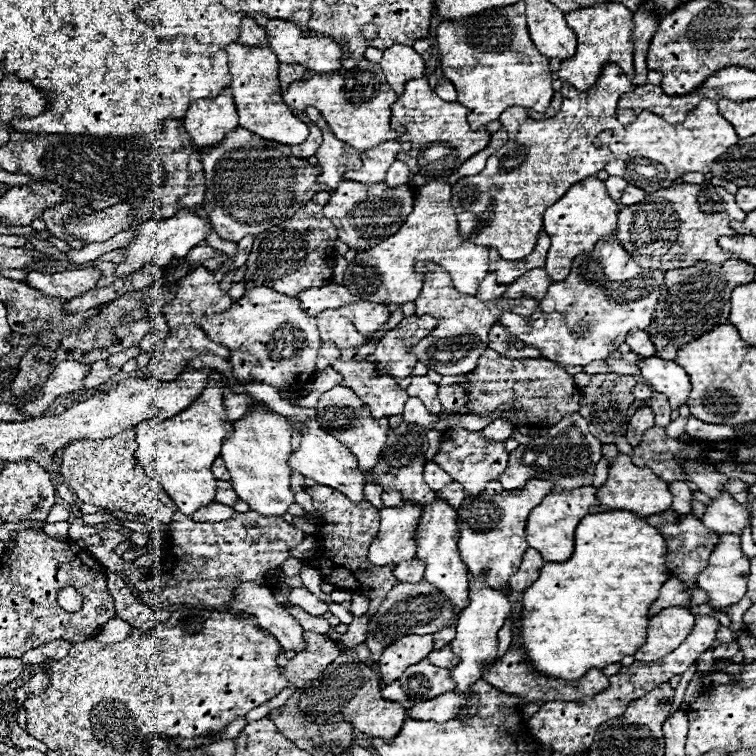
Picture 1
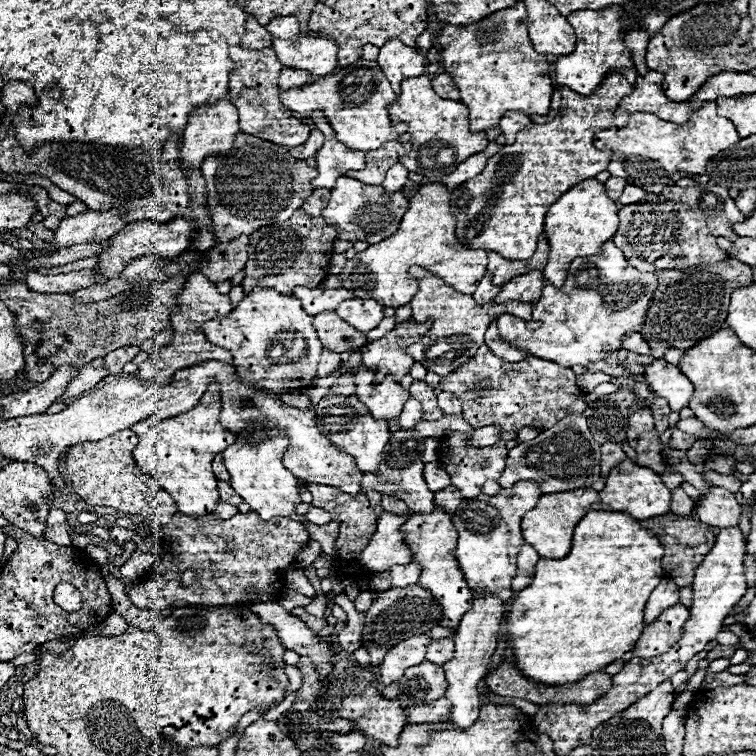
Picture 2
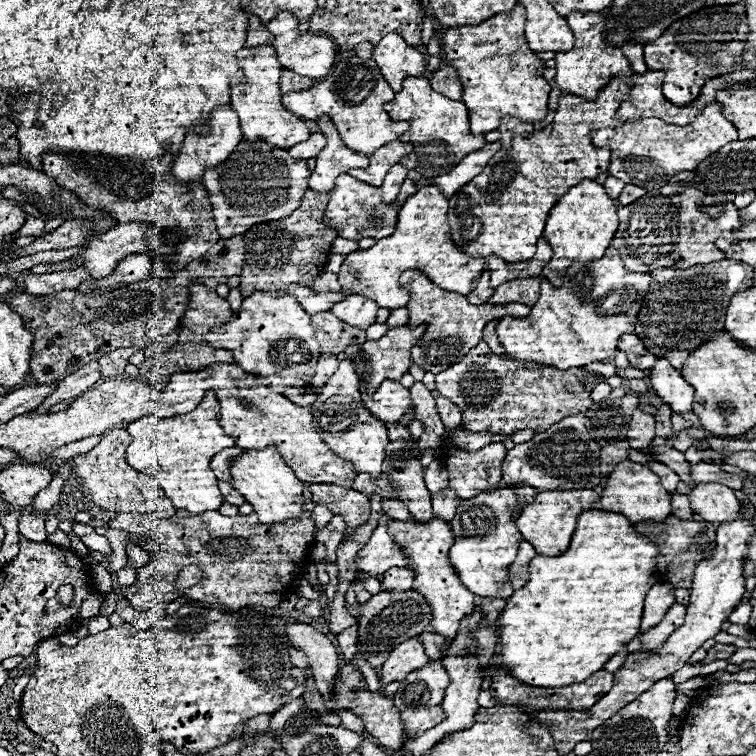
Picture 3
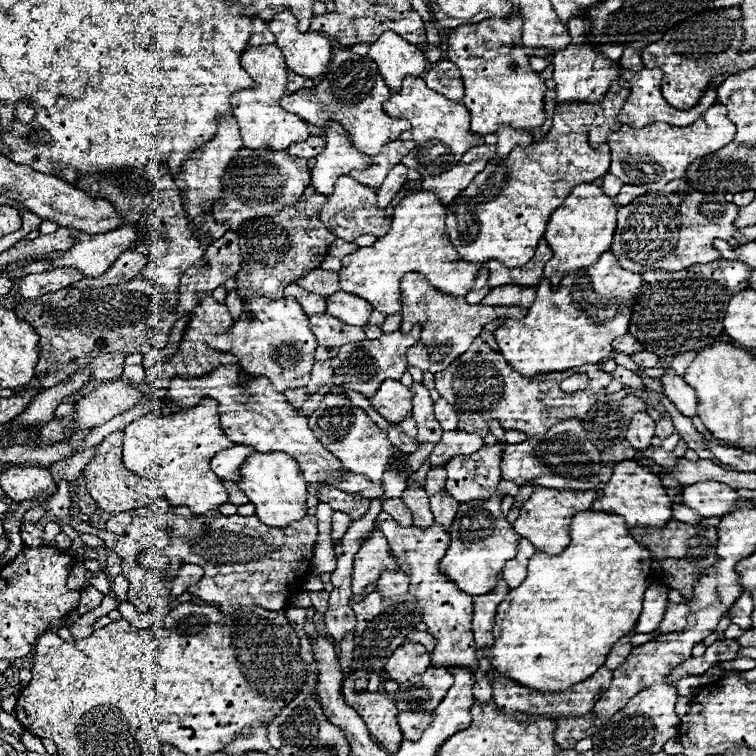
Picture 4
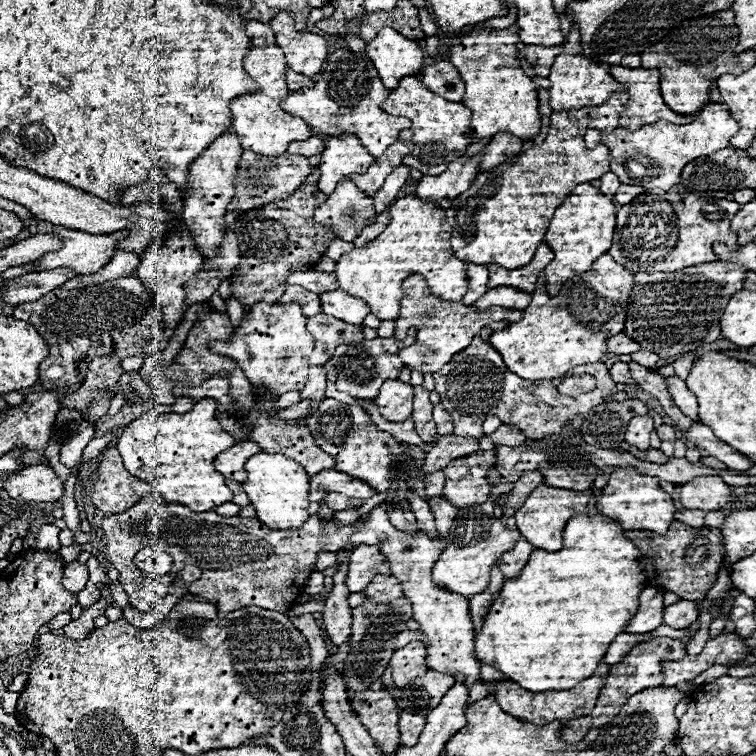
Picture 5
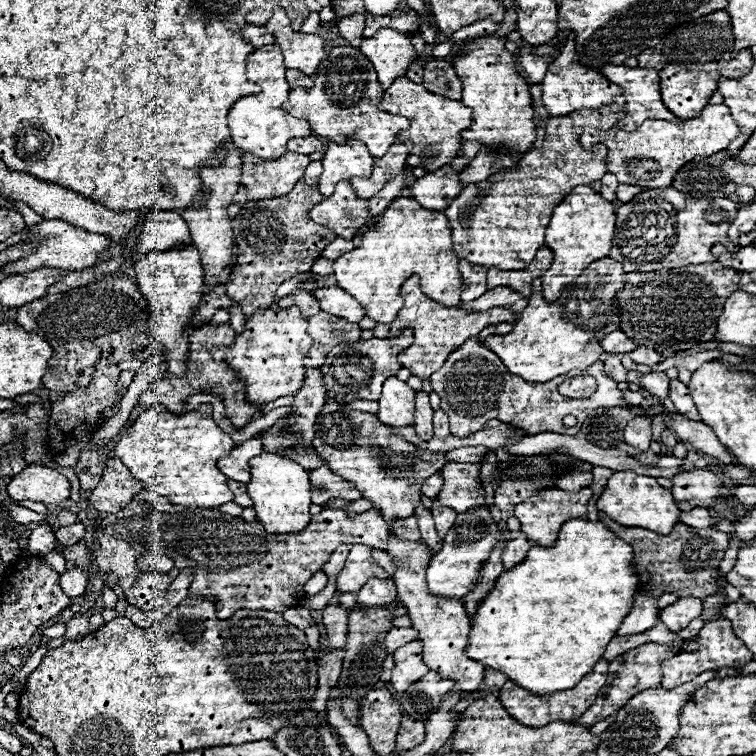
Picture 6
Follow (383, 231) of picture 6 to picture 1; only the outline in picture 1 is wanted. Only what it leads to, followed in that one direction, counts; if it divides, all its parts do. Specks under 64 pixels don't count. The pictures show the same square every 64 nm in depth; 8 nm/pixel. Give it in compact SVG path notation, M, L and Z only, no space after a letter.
M430 182L418 188L412 214L406 218L402 228L380 242L378 246L356 254L344 274L344 286L358 294L362 300L376 304L406 304L420 296L426 268L416 268L418 262L434 262L450 272L452 282L462 294L476 294L480 282L488 274L488 248L472 246L460 238L456 212L452 210L448 182Z

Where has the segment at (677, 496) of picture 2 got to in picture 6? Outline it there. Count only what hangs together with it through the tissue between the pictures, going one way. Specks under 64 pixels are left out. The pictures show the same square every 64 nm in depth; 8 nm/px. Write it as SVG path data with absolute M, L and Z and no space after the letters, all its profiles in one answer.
M692 508L688 512L682 512L680 514L680 522L682 524L688 524L692 528L698 528L698 530L712 528L714 526L714 520L710 518L710 514L708 514L706 508Z

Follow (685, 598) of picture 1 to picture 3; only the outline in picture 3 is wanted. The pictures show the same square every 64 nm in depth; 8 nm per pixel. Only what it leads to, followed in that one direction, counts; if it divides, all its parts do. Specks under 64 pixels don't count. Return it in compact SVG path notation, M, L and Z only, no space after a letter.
M658 582L652 586L652 590L646 596L644 604L644 616L642 616L642 626L640 630L646 632L648 628L656 626L660 618L664 618L666 610L676 602L674 598L674 586L670 582Z

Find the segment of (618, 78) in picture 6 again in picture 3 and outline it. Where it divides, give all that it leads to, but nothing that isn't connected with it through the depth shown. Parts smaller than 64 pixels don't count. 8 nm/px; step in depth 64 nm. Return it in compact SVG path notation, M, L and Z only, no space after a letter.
M648 70L646 74L634 74L630 80L632 80L632 92L630 92L630 98L628 98L628 102L622 102L620 104L620 108L618 108L618 120L630 120L630 118L648 118L648 116L656 116L656 118L660 118L660 120L664 120L664 122L668 122L668 124L676 124L676 126L686 126L688 122L692 122L700 112L702 112L702 108L704 106L708 106L708 104L712 104L714 100L716 100L716 92L718 90L730 90L734 84L730 84L730 82L724 82L722 80L722 76L716 76L716 78L712 78L712 80L708 80L706 82L706 86L702 88L702 92L698 94L698 98L694 100L694 102L690 102L688 106L674 106L672 102L668 102L666 98L664 98L664 94L662 94L662 76L664 76L664 72L652 72L652 70Z

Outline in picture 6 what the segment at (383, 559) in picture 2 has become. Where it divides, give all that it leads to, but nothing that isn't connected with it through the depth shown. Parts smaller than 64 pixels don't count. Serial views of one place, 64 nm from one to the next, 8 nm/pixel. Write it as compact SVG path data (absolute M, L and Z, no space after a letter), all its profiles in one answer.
M352 546L346 558L346 566L336 576L336 588L340 592L358 592L362 590L364 582L368 582L368 578L374 578L374 576L386 578L390 574L376 564L376 560L372 558L370 546Z

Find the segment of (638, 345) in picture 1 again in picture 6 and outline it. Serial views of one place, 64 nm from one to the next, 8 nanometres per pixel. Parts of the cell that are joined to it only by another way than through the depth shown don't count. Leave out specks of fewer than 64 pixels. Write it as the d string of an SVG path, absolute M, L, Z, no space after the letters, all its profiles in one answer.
M622 330L608 334L600 344L608 354L628 354L628 352L636 350L636 344Z

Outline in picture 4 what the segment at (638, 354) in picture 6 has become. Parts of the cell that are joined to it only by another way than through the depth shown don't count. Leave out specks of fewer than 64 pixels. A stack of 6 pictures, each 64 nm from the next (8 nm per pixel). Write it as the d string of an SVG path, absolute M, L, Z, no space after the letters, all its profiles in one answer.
M638 352L638 354L632 354L630 356L640 368L656 368L658 366L658 356L652 354L652 352Z

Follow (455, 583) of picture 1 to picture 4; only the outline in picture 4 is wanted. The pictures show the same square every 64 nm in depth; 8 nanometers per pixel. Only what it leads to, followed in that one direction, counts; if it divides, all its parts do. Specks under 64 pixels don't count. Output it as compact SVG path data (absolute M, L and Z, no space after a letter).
M380 512L374 530L382 530L388 538L392 554L400 562L400 570L410 576L410 594L414 594L418 598L418 604L424 606L422 622L428 626L428 632L438 640L434 652L430 654L432 666L462 666L476 672L478 660L472 638L472 596L464 594L460 588L456 588L454 582L448 582L448 578L440 574L440 558L448 550L450 534L440 524L434 524L428 530L420 530L418 526L400 526L392 516L384 512Z

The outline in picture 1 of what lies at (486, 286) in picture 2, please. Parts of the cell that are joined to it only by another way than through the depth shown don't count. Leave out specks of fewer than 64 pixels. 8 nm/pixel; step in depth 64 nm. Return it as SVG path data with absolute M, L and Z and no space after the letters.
M488 274L484 280L482 280L482 284L480 284L480 288L478 288L478 292L476 292L476 298L480 298L480 300L494 300L494 298L500 298L502 294L504 294L504 290L506 290L508 286L500 286L498 282L496 282L496 274Z

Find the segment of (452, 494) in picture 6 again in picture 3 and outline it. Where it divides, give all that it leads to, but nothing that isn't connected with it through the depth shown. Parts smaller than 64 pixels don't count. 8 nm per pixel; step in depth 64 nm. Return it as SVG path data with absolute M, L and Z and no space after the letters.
M488 444L484 450L464 454L464 450L446 450L444 464L450 474L450 488L456 490L460 500L478 496L502 478L504 446Z

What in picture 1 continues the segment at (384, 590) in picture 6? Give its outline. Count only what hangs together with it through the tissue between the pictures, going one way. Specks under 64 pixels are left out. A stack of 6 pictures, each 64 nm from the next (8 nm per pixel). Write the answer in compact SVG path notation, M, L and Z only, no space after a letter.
M414 558L412 562L400 562L394 568L394 576L398 582L420 582L424 578L424 570L424 562L420 562L420 558Z

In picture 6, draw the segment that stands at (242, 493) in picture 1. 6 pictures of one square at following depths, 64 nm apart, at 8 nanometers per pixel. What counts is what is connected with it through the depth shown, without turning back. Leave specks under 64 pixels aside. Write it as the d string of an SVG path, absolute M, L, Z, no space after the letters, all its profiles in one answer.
M258 454L250 464L250 482L246 484L246 492L254 502L258 520L270 534L292 534L300 532L310 522L310 480L308 472L292 462L290 458L278 454Z

